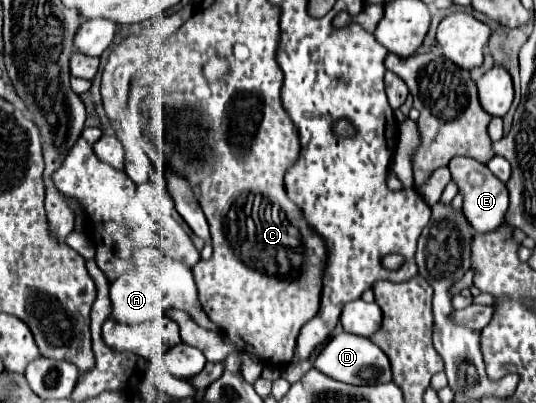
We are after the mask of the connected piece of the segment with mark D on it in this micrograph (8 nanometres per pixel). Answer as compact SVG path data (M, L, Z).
M345 331L329 339L329 343L323 347L319 357L315 359L315 367L321 373L325 373L327 377L333 377L337 381L351 383L351 385L373 385L373 383L391 381L391 363L387 359L387 355L367 337L351 335Z

